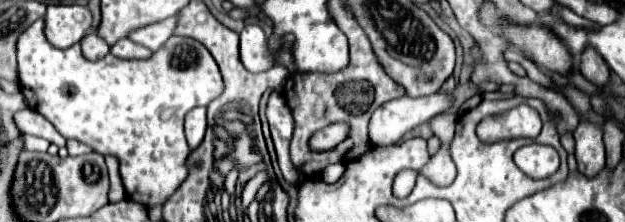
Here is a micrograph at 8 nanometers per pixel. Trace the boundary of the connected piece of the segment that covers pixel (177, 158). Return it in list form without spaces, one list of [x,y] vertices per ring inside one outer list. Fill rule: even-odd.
[[[39,18],[19,36],[17,64],[21,70],[21,92],[29,106],[45,116],[63,138],[79,140],[103,156],[115,156],[121,166],[127,196],[147,206],[163,204],[189,174],[187,158],[191,148],[187,148],[183,134],[185,114],[195,106],[207,106],[223,92],[223,80],[213,56],[203,44],[183,36],[171,36],[147,60],[121,60],[107,54],[105,58],[91,62],[81,54],[79,44],[67,50],[51,46],[45,38],[45,20]]]

